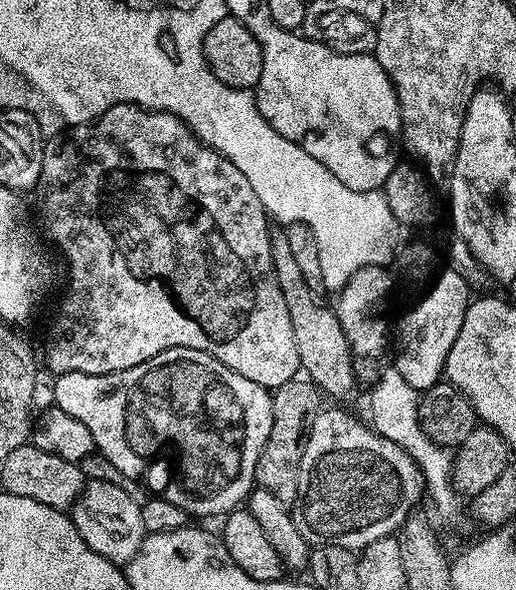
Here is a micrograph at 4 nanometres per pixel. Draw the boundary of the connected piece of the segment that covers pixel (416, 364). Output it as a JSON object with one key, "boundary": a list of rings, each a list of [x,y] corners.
{"boundary":[[[441,268],[425,288],[424,295],[401,316],[400,339],[394,342],[394,368],[410,388],[423,392],[441,381],[446,356],[450,356],[450,348],[454,348],[454,340],[458,340],[469,301],[470,287],[466,280],[458,276],[458,272]]]}

